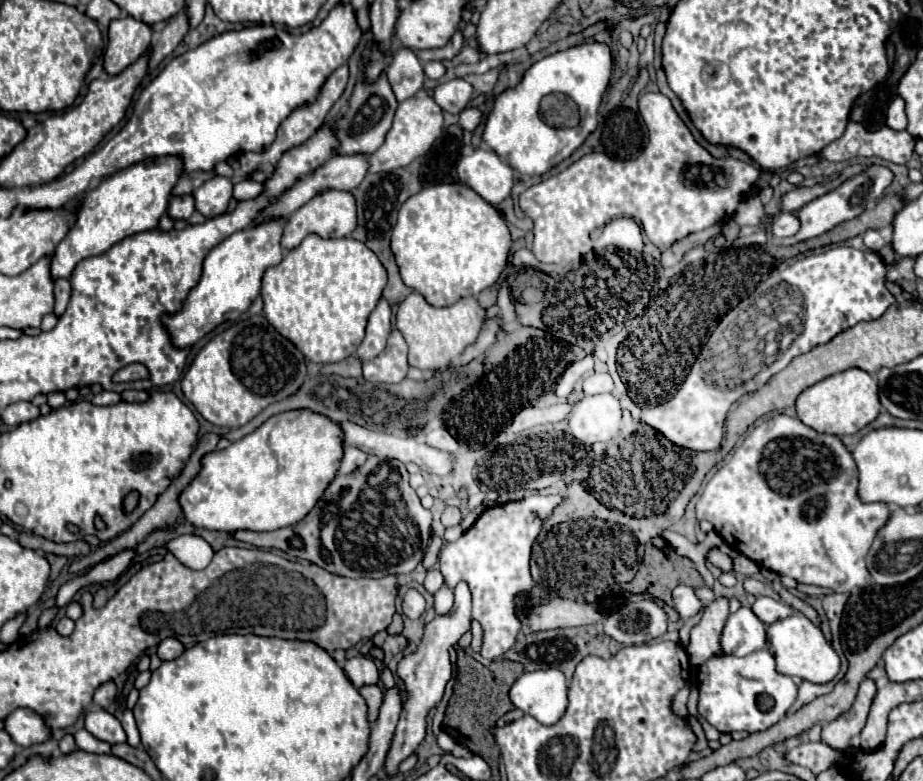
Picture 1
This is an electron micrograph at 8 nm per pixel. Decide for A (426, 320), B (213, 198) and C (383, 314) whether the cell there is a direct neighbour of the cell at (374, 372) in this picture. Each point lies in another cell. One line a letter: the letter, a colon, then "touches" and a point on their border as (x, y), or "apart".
A: touches (406, 344)
B: apart
C: touches (382, 349)

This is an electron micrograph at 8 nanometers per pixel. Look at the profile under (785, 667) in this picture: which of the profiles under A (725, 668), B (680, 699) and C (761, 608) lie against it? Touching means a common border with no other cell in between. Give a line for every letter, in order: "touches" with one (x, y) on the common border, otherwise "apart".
A: touches (776, 665)
B: apart
C: touches (781, 618)

